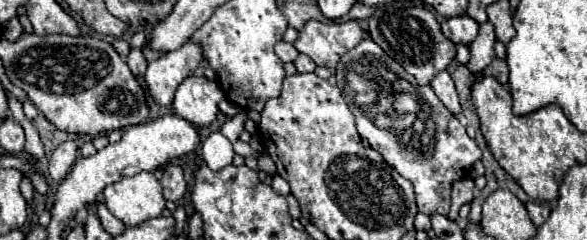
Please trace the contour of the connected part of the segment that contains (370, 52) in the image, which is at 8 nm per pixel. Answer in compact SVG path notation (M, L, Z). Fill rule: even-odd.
M363 39L355 49L345 53L335 69L337 87L343 93L345 103L357 117L357 131L363 141L367 141L375 151L383 155L383 159L405 179L409 179L415 187L417 207L421 213L449 213L451 205L451 183L455 179L467 177L473 163L481 159L481 149L467 135L465 127L445 109L439 97L433 93L429 85L421 87L413 75L409 75L397 61L393 61L373 39Z

